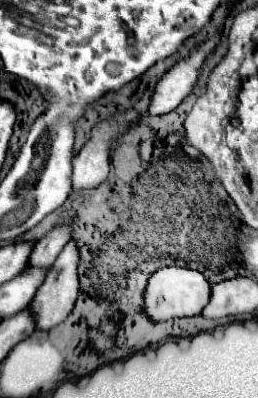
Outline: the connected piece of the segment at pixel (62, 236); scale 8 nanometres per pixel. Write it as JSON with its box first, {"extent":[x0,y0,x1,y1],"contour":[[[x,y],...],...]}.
{"extent":[27,226,69,268],"contour":[[[67,226],[53,228],[45,238],[41,238],[33,246],[27,268],[49,268],[67,242],[69,242],[69,228]]]}

